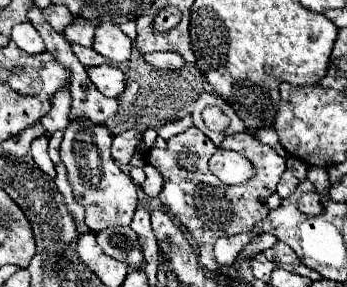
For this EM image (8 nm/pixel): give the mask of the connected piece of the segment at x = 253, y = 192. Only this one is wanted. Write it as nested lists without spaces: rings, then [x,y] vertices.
[[[191,127],[185,133],[171,137],[165,149],[153,147],[147,153],[147,163],[155,165],[163,177],[163,189],[159,193],[159,201],[191,233],[199,249],[199,263],[209,271],[217,271],[217,263],[213,257],[215,227],[221,229],[225,235],[251,231],[257,221],[269,215],[265,201],[271,193],[275,193],[275,187],[285,171],[285,159],[279,157],[269,145],[259,143],[251,133],[229,135],[221,143],[221,147],[237,149],[245,159],[251,159],[255,167],[255,179],[249,179],[243,185],[225,185],[215,175],[211,175],[207,163],[219,147],[213,145],[211,139],[205,137],[197,127]]]

